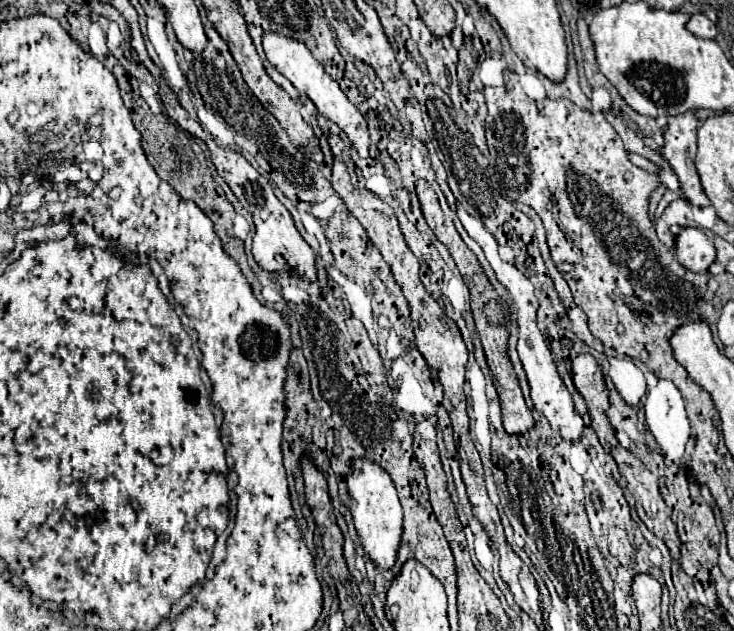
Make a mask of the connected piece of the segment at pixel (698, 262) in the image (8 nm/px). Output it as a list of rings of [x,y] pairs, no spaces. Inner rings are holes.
[[[684,228],[676,236],[674,248],[678,262],[692,272],[706,272],[708,266],[716,260],[714,244],[700,228]]]

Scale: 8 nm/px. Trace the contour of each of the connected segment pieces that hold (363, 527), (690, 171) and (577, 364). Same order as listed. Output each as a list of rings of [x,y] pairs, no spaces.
[[[358,456],[350,462],[350,474],[346,484],[348,484],[350,498],[354,500],[352,520],[368,558],[376,562],[380,568],[394,566],[396,552],[400,546],[400,536],[402,536],[402,506],[398,502],[396,488],[394,482],[390,480],[390,474],[380,464],[366,460],[366,456]]]
[[[694,110],[680,116],[668,116],[668,124],[664,128],[664,146],[660,148],[660,154],[676,172],[688,202],[694,206],[710,206],[694,166],[698,124],[700,120],[696,118]]]
[[[578,354],[572,360],[572,380],[576,390],[586,400],[588,414],[592,418],[592,428],[598,434],[600,442],[610,444],[610,452],[618,452],[620,444],[604,414],[608,408],[608,390],[598,360],[592,354]]]

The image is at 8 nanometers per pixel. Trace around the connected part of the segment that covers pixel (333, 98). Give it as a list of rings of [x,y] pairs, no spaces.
[[[264,32],[262,34],[262,48],[268,58],[268,62],[286,76],[294,88],[302,94],[306,94],[318,108],[320,114],[324,114],[328,120],[332,120],[340,130],[346,132],[352,146],[358,150],[362,158],[368,156],[368,144],[370,144],[369,128],[364,116],[358,112],[358,108],[346,98],[346,94],[340,90],[338,82],[334,82],[322,68],[322,64],[312,56],[312,52],[298,40],[292,40],[288,36],[276,34],[276,32]]]

